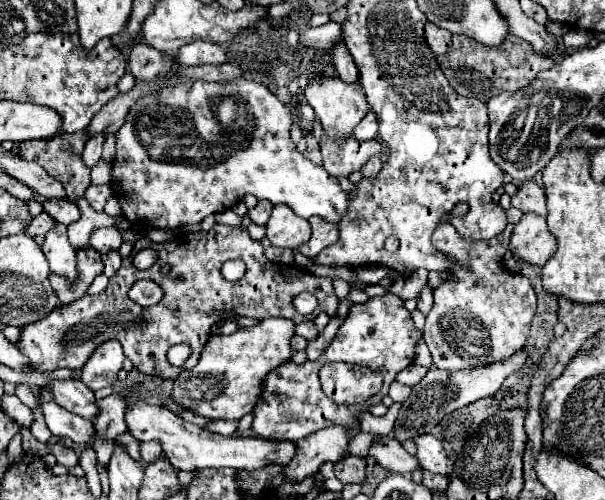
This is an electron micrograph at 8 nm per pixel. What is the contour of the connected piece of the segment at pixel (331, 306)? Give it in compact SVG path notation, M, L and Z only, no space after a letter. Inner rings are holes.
M214 224L208 234L202 230L180 232L172 240L160 244L148 238L140 238L134 242L132 254L128 258L122 258L120 270L110 278L108 288L102 294L84 296L68 306L58 306L46 318L24 326L22 342L18 344L18 348L32 362L36 372L52 372L56 368L80 370L92 356L94 348L114 338L122 344L126 358L132 360L136 370L174 380L182 370L196 366L206 338L212 332L212 324L236 316L280 316L280 312L284 314L286 310L286 296L296 296L298 292L306 290L318 298L318 306L314 312L328 312L330 318L336 314L338 298L334 294L330 278L312 276L308 270L298 266L272 264L264 256L262 244L252 240L246 228L240 226L232 228L224 224ZM142 248L152 248L158 252L158 260L154 262L154 266L144 272L134 268L132 264L134 254ZM230 258L240 258L246 262L246 274L238 282L228 282L220 274L220 266ZM162 264L172 266L168 276L160 274ZM142 278L154 280L164 290L164 298L156 306L142 308L128 298L128 290L132 288L132 284ZM182 342L190 344L192 354L182 368L174 368L168 362L166 352L170 346Z

